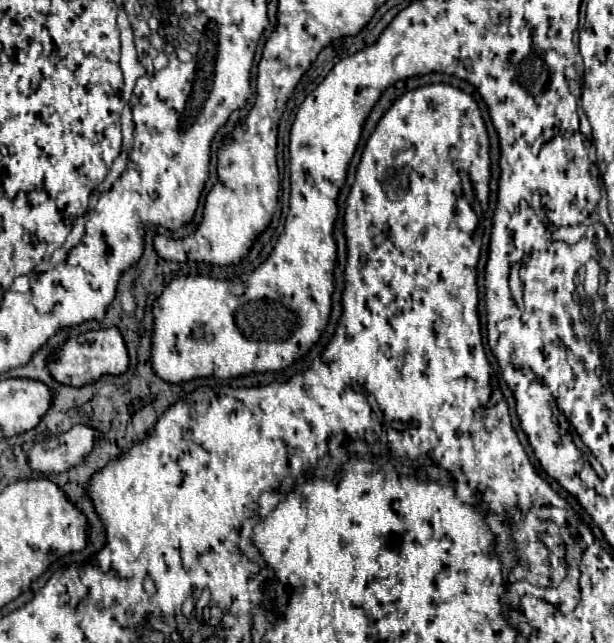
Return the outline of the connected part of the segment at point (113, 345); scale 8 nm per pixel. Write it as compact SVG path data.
M116 326L112 328L104 328L104 330L96 330L96 332L84 332L78 334L74 338L68 338L62 348L56 354L56 360L52 360L48 364L52 376L68 386L74 388L82 388L86 384L98 382L102 376L118 376L122 372L126 372L130 360L128 360L128 350L124 344L124 338L120 334L120 330Z

